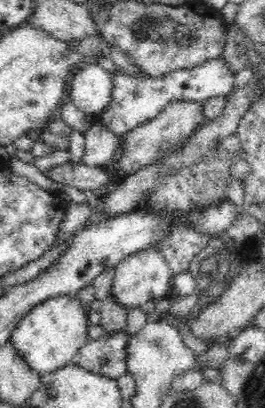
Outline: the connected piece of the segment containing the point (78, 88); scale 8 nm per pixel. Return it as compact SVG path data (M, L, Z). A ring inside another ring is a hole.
M83 64L72 73L68 100L89 117L97 118L111 103L113 77L99 64Z

